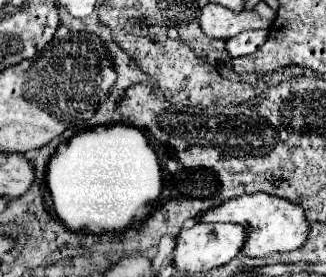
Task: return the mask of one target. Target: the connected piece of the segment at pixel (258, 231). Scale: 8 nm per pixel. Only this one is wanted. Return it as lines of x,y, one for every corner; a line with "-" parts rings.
252,193
252,195
240,195
240,197
232,197
232,199
224,199
220,205
202,211
198,215
198,221
202,223
238,223
246,229
246,243
242,247
242,253
248,257
268,257
274,253
282,253
282,251
292,251
304,245
306,235
308,235
308,221
304,217
302,207
268,195
268,193

